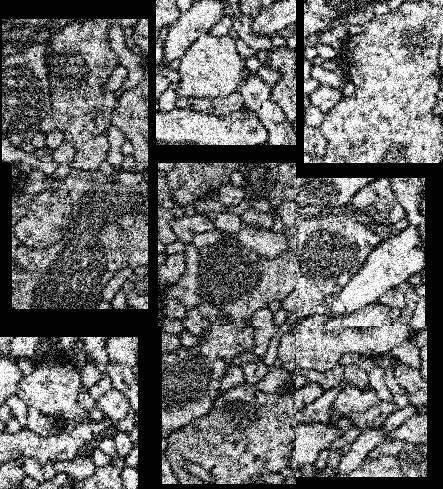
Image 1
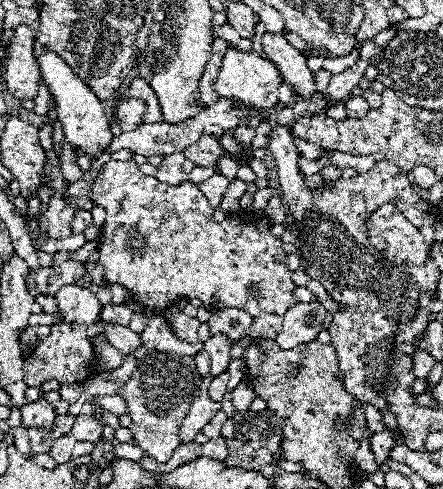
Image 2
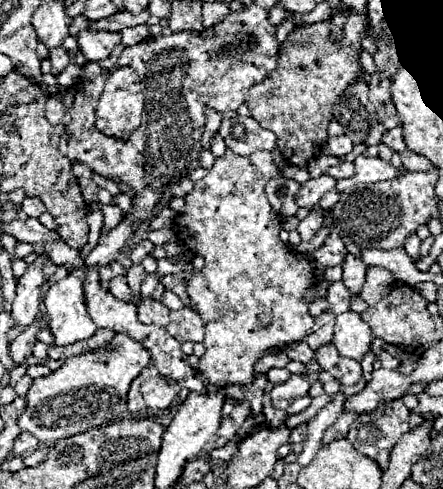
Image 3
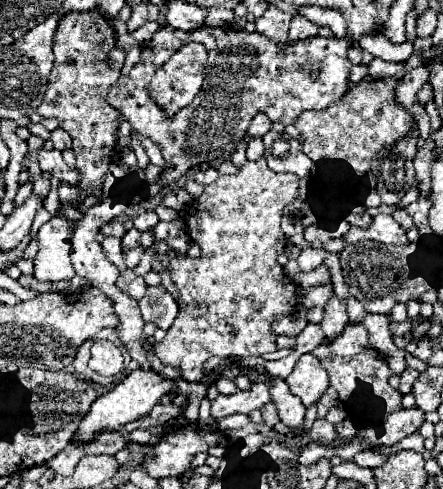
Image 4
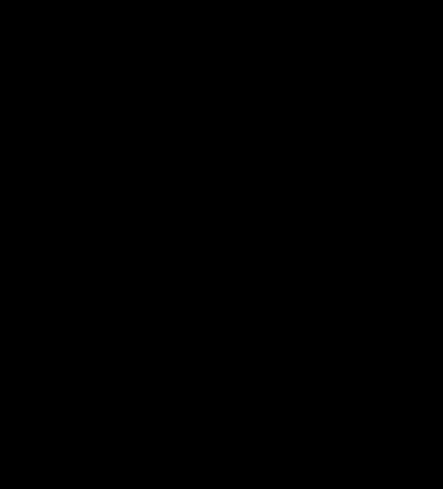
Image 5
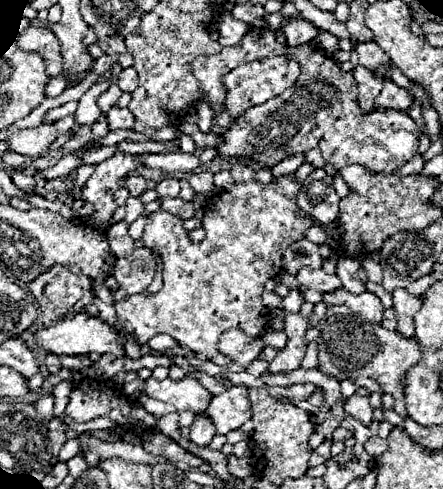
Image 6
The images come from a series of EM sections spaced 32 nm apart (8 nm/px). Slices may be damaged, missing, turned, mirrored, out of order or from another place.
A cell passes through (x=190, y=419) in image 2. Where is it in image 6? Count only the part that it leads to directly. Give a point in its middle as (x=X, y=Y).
(x=366, y=304)

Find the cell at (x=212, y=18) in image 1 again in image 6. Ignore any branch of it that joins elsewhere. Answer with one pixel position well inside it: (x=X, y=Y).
(x=29, y=142)

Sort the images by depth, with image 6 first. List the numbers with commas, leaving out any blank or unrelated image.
6, 4, 3, 2, 1

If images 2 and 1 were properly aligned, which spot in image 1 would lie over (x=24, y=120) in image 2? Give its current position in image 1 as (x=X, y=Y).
(x=412, y=313)

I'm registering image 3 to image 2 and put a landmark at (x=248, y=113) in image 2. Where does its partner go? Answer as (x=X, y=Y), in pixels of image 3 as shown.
(x=96, y=294)

